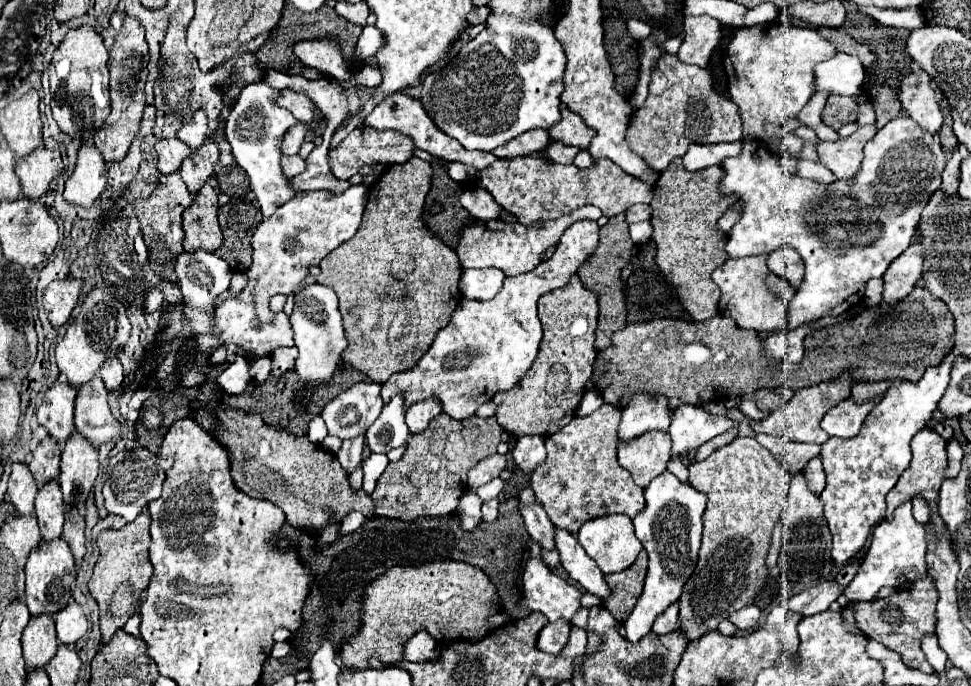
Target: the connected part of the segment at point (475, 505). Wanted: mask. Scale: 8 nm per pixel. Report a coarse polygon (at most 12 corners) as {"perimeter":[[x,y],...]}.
{"perimeter":[[465,492],[457,514],[463,530],[481,522],[481,498]]}

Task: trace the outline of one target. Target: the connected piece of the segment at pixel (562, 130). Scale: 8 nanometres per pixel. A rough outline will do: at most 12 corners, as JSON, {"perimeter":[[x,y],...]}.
{"perimeter":[[563,106],[551,136],[587,150],[595,130]]}

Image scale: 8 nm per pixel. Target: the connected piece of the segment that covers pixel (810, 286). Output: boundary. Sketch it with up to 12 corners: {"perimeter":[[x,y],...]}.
{"perimeter":[[909,116],[853,182],[787,176],[761,142],[723,162],[729,258],[791,244],[787,330],[863,302],[913,240],[947,156]]}

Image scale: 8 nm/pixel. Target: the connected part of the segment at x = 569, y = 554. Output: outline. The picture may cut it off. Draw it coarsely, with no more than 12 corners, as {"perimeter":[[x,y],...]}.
{"perimeter":[[557,528],[561,566],[587,592],[611,594],[603,572],[585,554],[575,534]]}

